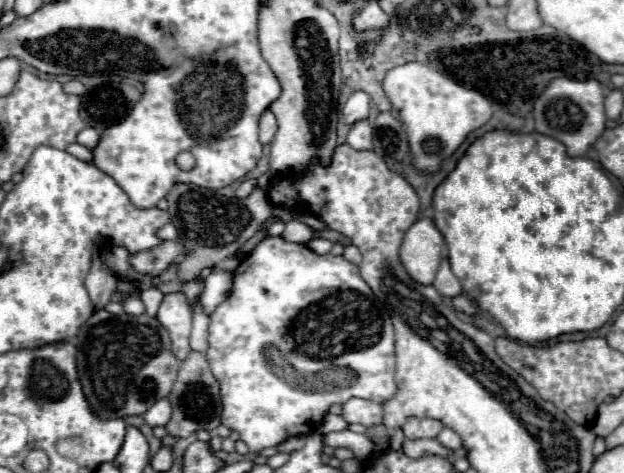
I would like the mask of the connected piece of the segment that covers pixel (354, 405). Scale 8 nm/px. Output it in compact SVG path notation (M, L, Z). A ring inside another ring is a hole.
M351 398L349 402L343 404L343 420L345 422L357 422L367 428L381 424L381 404L363 400L363 398Z

